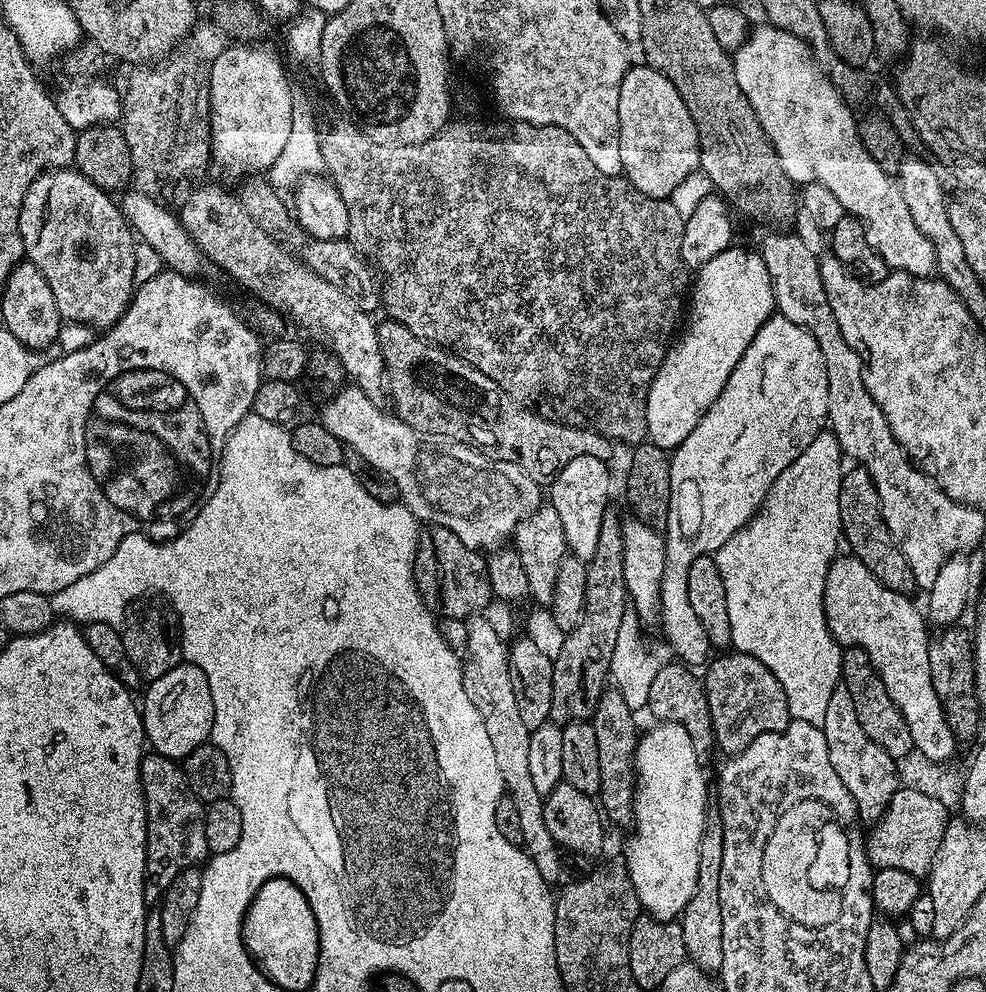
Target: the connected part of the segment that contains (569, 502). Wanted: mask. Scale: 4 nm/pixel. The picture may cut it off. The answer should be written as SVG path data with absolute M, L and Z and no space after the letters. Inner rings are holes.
M574 458L574 462L568 463L550 482L550 503L554 510L558 510L562 534L566 534L569 553L585 562L594 558L602 518L610 508L608 491L612 488L612 476L608 473L608 467L605 461L598 458Z

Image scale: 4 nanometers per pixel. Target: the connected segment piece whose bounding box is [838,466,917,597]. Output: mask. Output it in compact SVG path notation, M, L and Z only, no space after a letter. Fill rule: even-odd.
M852 466L841 478L841 493L838 494L841 511L841 530L843 543L848 544L847 551L864 563L866 570L878 578L890 590L911 597L917 591L914 570L910 570L910 562L900 553L900 547L894 542L886 522L882 518L882 506L878 502L878 490L865 468Z

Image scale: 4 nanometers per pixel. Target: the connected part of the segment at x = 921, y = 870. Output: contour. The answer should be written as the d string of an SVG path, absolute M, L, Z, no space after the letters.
M901 786L884 811L884 817L871 825L872 833L867 833L868 860L873 869L893 868L921 878L927 877L938 854L938 846L942 846L949 819L949 810L937 799Z

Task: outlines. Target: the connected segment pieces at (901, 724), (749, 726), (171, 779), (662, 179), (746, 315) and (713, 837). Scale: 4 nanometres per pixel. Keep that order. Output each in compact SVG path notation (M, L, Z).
M861 648L843 649L842 687L850 690L850 698L854 698L854 710L858 710L858 722L862 722L862 730L866 730L866 734L870 734L870 738L875 744L882 746L882 750L886 750L886 754L890 754L895 761L910 754L913 750L910 726L906 722L906 718L902 718L898 706L894 706L894 702L890 698L882 678L870 662L866 650Z
M728 650L717 656L720 657L710 661L708 669L702 672L702 683L710 706L717 749L728 756L736 756L746 750L754 738L786 730L792 716L782 682L758 658L737 650Z
M149 751L140 760L140 781L146 806L148 855L144 871L144 903L152 906L182 870L203 865L210 853L204 825L205 805L193 794L185 769L177 761Z
M647 66L639 67L629 67L628 73L622 78L622 90L618 90L618 126L623 175L639 192L646 194L651 200L667 200L683 180L700 167L698 130L674 82L670 82L670 78L666 78L658 70Z
M733 246L722 250L718 258L710 258L706 266L695 273L694 283L690 288L690 303L686 308L686 323L679 333L678 339L669 347L664 355L658 374L654 374L654 382L650 386L650 394L646 402L646 426L648 440L651 444L667 450L674 450L694 426L706 414L706 410L722 394L722 386L730 378L734 366L746 354L746 346L758 334L758 330L774 315L776 299L772 289L772 279L766 270L766 262L759 251L747 252L744 248Z
M709 811L704 820L702 842L698 842L698 882L694 885L694 894L690 894L690 902L686 902L686 910L678 918L682 938L686 942L687 959L698 965L702 971L709 974L719 973L722 966L722 898L718 898L718 885L722 875L722 842L724 827L720 821L719 811Z

